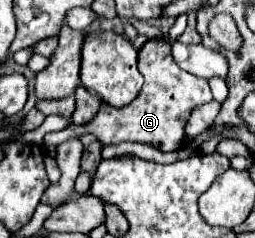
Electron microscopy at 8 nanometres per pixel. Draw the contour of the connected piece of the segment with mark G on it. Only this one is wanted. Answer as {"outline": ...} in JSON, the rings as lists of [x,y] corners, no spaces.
{"outline":[[[150,39],[148,43],[144,43],[144,47],[138,51],[138,71],[144,77],[144,87],[130,105],[116,109],[102,103],[98,115],[90,123],[70,125],[58,133],[46,133],[44,145],[60,145],[62,141],[66,141],[66,137],[70,139],[84,133],[94,133],[102,145],[132,141],[132,143],[148,143],[160,151],[180,149],[186,137],[184,127],[188,123],[192,109],[212,101],[212,91],[208,83],[200,77],[184,73],[184,69],[176,65],[172,57],[172,45],[164,39]]]}

